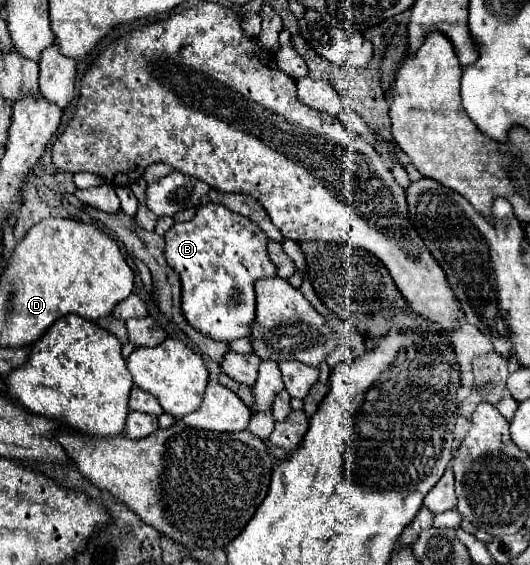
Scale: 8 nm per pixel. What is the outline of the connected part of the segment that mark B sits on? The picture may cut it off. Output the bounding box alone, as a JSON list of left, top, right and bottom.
[166,204,276,342]

